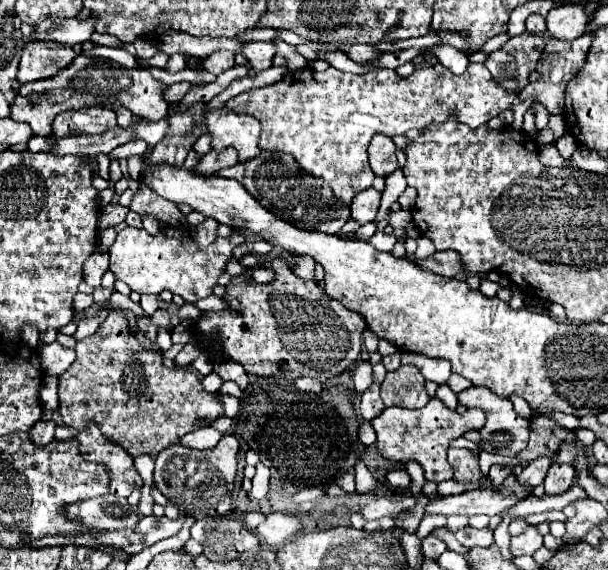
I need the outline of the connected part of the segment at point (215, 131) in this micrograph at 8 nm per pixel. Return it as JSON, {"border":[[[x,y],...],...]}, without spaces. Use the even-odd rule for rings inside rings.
{"border":[[[219,109],[207,115],[207,129],[213,135],[213,149],[223,151],[225,147],[235,147],[239,161],[249,161],[259,149],[259,121],[251,115],[229,113]]]}

